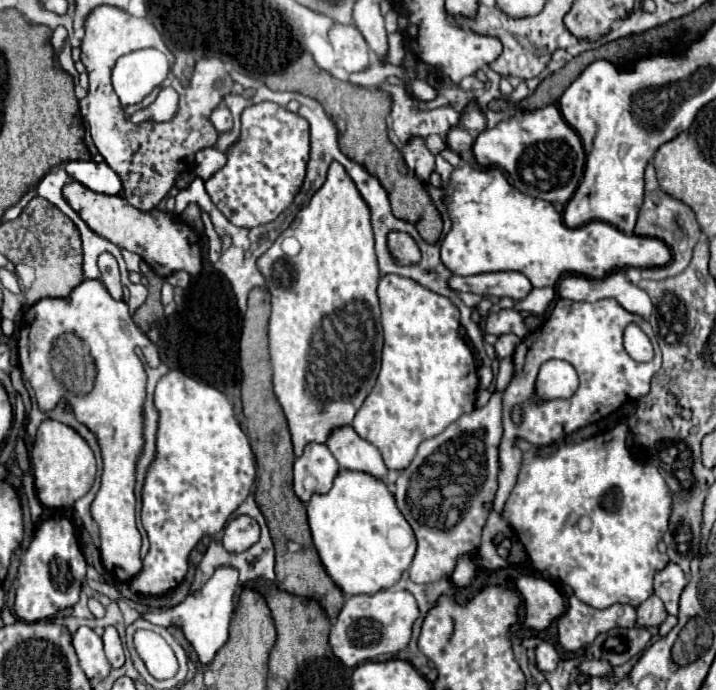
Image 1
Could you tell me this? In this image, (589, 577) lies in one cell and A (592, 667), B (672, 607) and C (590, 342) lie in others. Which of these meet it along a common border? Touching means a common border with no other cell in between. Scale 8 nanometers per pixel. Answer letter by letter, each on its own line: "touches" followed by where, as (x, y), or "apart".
A: apart
B: touches (654, 576)
C: touches (520, 466)

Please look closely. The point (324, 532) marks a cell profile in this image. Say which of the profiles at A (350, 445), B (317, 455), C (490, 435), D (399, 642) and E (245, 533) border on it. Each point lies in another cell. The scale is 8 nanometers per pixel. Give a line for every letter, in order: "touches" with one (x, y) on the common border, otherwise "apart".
A: touches (363, 471)
B: touches (324, 492)
C: touches (407, 524)
D: touches (371, 593)
E: apart

